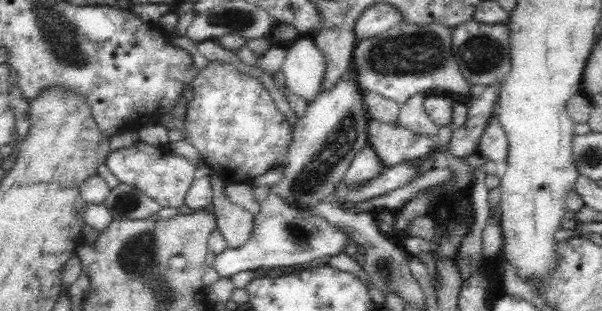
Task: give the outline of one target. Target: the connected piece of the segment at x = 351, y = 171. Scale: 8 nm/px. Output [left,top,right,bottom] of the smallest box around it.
[343,144,385,187]

